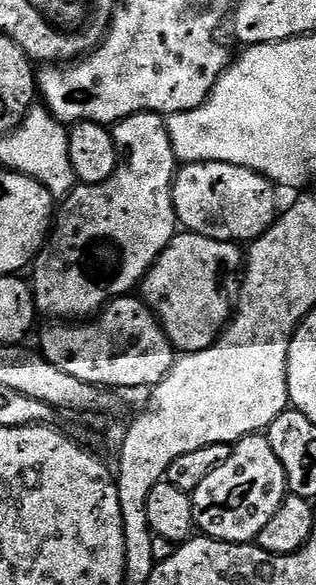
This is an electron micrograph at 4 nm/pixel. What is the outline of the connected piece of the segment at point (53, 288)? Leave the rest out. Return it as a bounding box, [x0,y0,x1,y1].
[30,111,178,321]

